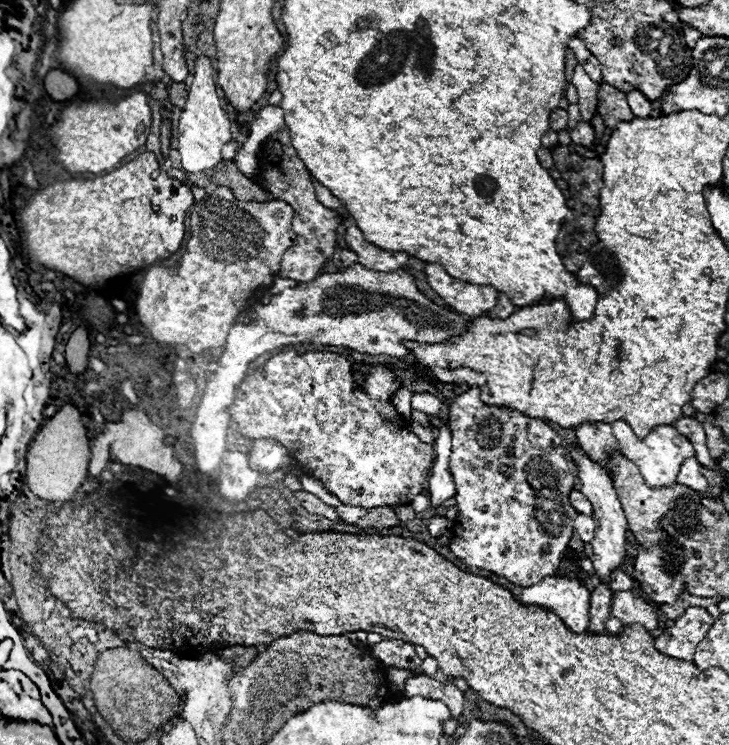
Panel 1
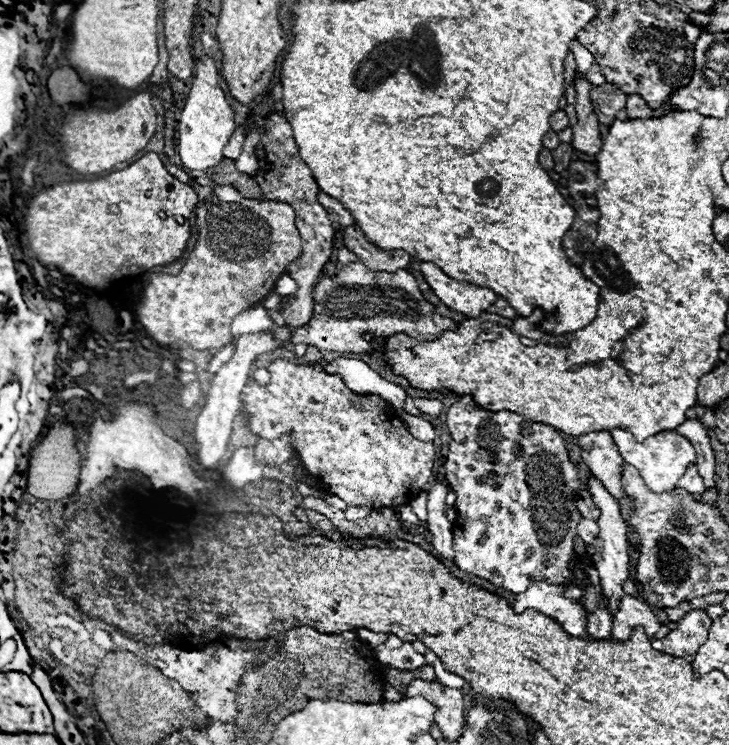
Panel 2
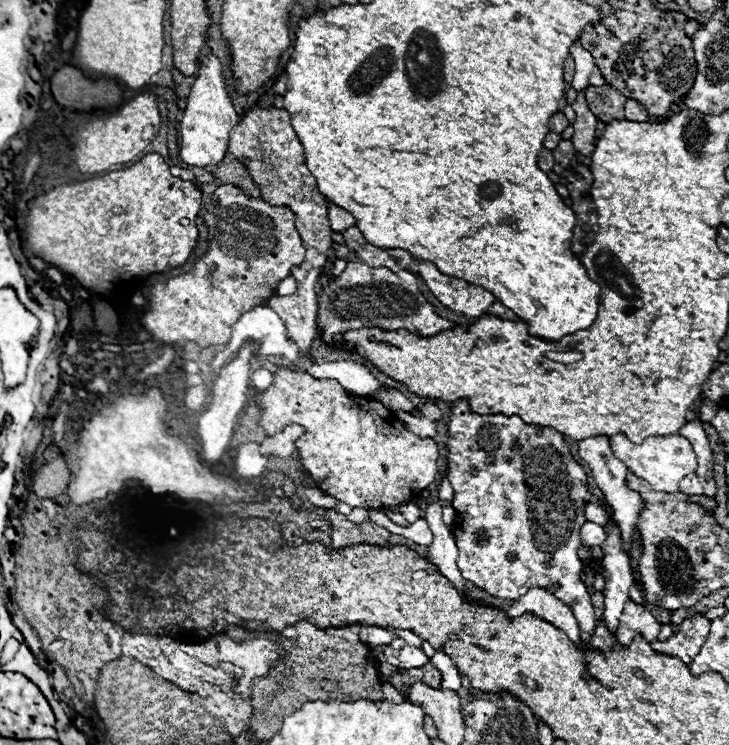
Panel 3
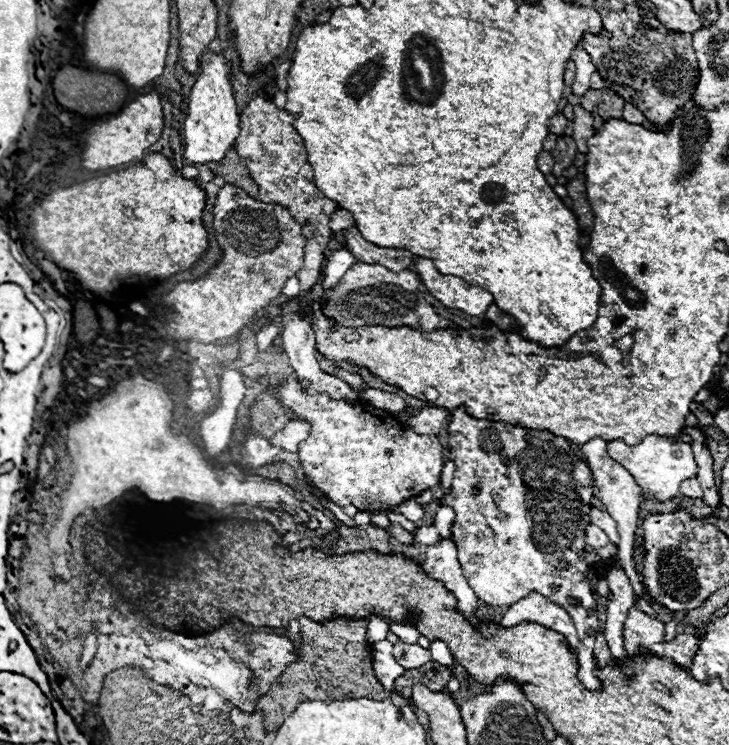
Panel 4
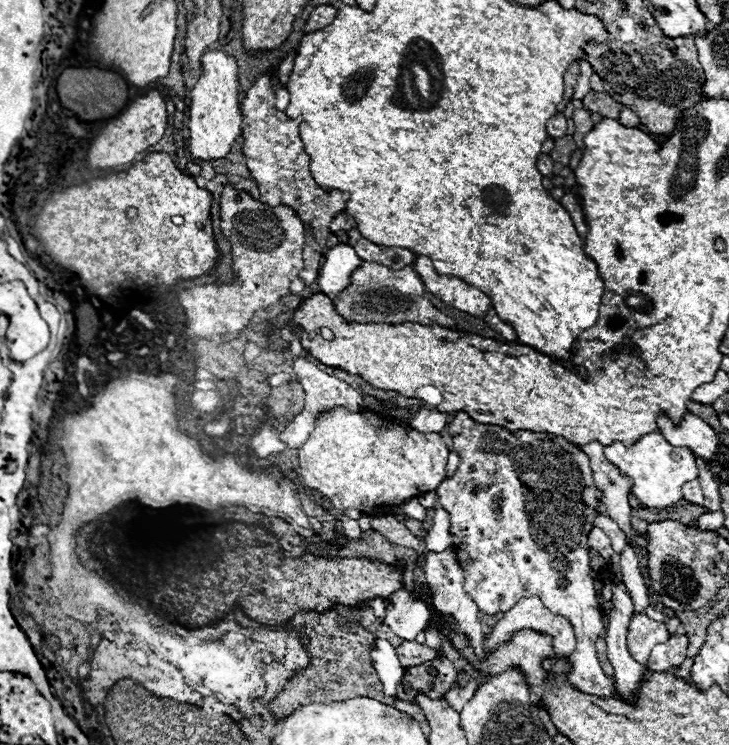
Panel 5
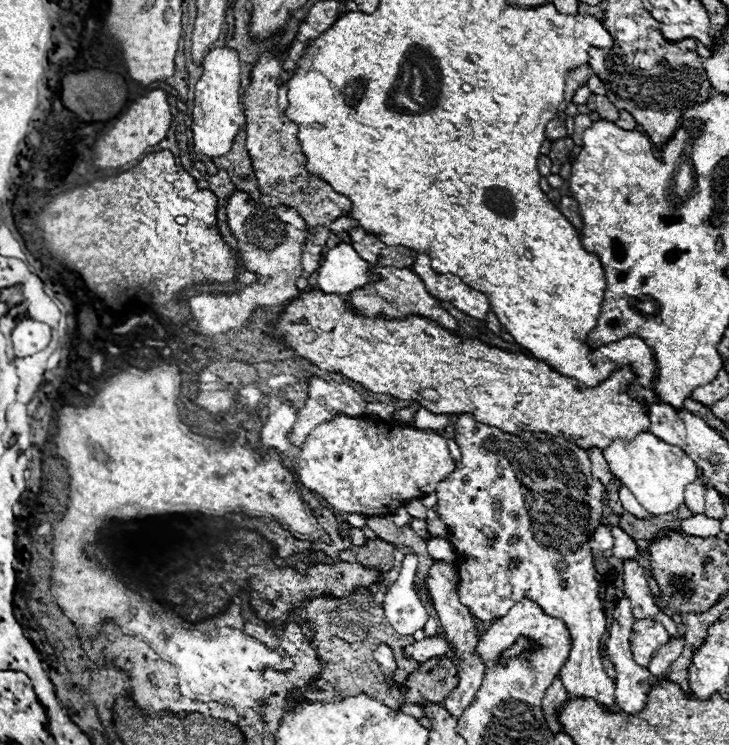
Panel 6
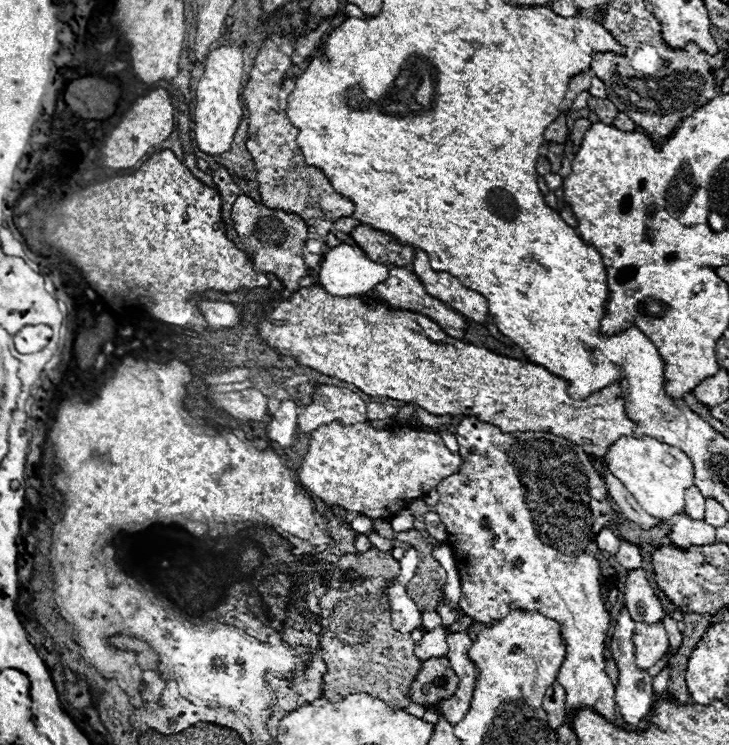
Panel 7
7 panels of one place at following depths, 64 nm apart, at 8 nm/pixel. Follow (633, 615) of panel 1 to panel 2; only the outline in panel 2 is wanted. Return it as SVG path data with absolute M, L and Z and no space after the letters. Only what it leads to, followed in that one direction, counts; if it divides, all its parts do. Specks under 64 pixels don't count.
M626 594L618 606L618 612L612 616L612 638L626 640L636 626L642 626L648 636L654 636L660 628L660 622L646 602Z

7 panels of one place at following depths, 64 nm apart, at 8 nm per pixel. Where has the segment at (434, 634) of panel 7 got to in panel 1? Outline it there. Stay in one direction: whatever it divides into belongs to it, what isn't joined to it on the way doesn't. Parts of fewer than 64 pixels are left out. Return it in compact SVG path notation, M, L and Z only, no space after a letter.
M382 640L370 646L372 658L380 660L384 666L394 668L420 668L422 660L414 652L414 644L402 640Z

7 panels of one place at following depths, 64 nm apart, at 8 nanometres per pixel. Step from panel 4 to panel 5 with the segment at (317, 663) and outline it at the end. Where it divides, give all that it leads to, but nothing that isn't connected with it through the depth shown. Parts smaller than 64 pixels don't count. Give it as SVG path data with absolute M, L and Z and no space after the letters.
M368 604L360 608L336 606L324 614L306 612L302 632L308 638L306 652L310 658L310 666L296 670L294 676L286 682L284 690L268 704L276 720L290 716L290 712L294 712L300 704L310 702L336 702L356 696L368 696L388 704L394 702L394 698L388 698L382 692L382 682L378 680L378 674L372 668L370 650L376 638L384 638L392 644L400 644L404 640L400 640L388 626L380 626Z

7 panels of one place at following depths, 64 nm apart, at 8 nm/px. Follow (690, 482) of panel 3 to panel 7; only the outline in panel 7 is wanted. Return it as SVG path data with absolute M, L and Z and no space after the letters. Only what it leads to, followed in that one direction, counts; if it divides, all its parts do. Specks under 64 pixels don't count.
M690 486L686 490L686 504L684 504L684 512L688 518L696 520L696 518L704 518L704 496L696 486Z

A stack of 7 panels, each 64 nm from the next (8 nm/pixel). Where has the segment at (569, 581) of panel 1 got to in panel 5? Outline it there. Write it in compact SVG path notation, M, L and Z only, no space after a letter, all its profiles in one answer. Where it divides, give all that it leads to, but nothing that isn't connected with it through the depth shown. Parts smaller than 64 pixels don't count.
M538 596L522 598L510 612L506 612L498 624L492 628L492 632L484 640L486 652L492 652L498 644L504 644L510 640L510 634L522 630L522 628L534 628L540 634L550 634L554 638L554 650L556 654L572 654L576 648L576 636L572 630L572 624L562 616L550 612Z

